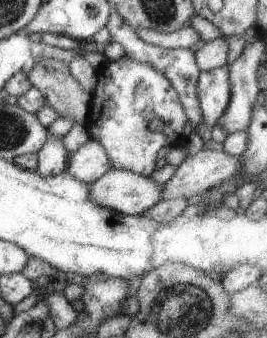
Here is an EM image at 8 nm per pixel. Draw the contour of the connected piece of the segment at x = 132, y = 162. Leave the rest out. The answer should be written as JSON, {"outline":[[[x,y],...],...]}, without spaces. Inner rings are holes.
{"outline":[[[127,55],[117,61],[111,62],[108,60],[98,70],[97,74],[97,85],[92,106],[87,123],[85,123],[89,137],[103,145],[113,168],[148,176],[156,168],[155,159],[159,157],[159,151],[162,147],[184,145],[189,139],[189,135],[195,131],[181,105],[180,95],[165,75],[159,73],[150,65],[129,59]],[[152,119],[163,121],[164,127],[161,131],[154,131],[149,128],[149,122]]]}

